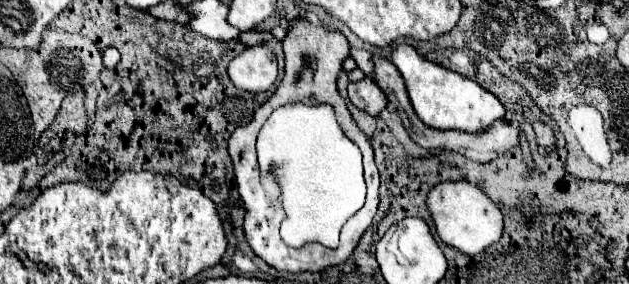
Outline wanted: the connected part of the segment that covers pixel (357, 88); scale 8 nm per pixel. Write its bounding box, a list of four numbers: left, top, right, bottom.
[349,78,389,116]

